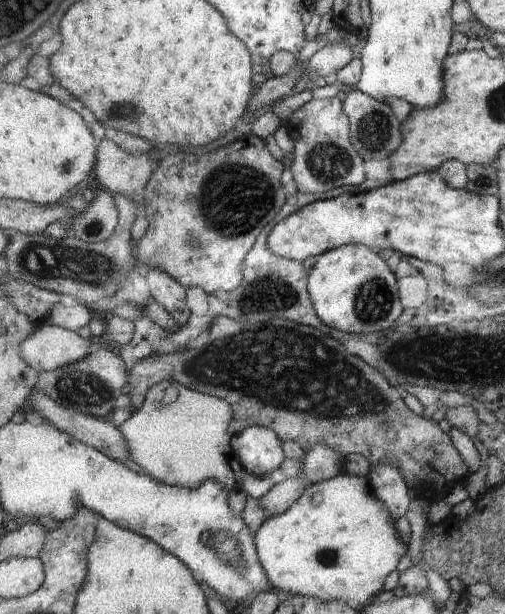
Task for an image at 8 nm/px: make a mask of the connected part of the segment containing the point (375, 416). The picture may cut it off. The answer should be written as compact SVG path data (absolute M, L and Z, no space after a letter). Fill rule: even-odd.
M229 316L216 317L209 329L207 342L200 348L188 348L171 355L156 354L140 360L130 373L132 384L128 395L133 409L140 410L152 386L164 380L176 380L184 386L218 396L224 402L230 402L230 406L234 406L234 422L230 422L230 430L234 430L234 433L230 436L240 433L247 426L256 425L272 430L281 441L297 442L303 451L312 448L314 444L322 444L343 457L348 454L360 454L370 465L394 466L402 474L402 480L407 485L411 499L420 496L420 488L414 486L426 484L432 486L434 490L441 489L438 486L438 478L442 480L442 486L453 480L455 483L464 483L470 472L452 446L448 434L442 432L436 422L410 412L397 388L390 386L375 368L370 370L366 368L370 366L364 364L360 358L348 354L336 340L328 338L326 334L310 326L300 326L288 320L244 324L236 322ZM429 470L436 470L438 478L426 472Z

